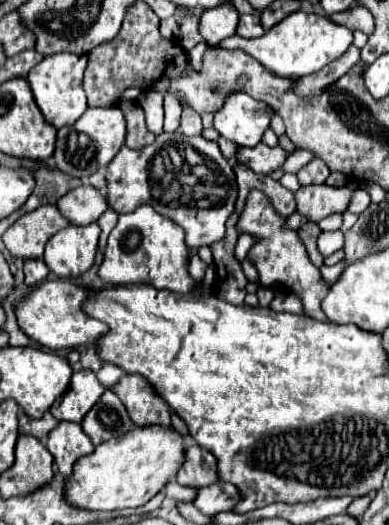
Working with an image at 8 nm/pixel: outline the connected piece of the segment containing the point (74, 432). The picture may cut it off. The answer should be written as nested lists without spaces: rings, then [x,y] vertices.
[[[61,421],[49,433],[49,439],[47,439],[45,447],[51,451],[59,473],[63,473],[65,477],[71,475],[73,463],[79,457],[89,455],[95,449],[91,439],[83,433],[81,425],[79,423],[69,423],[69,421]]]

